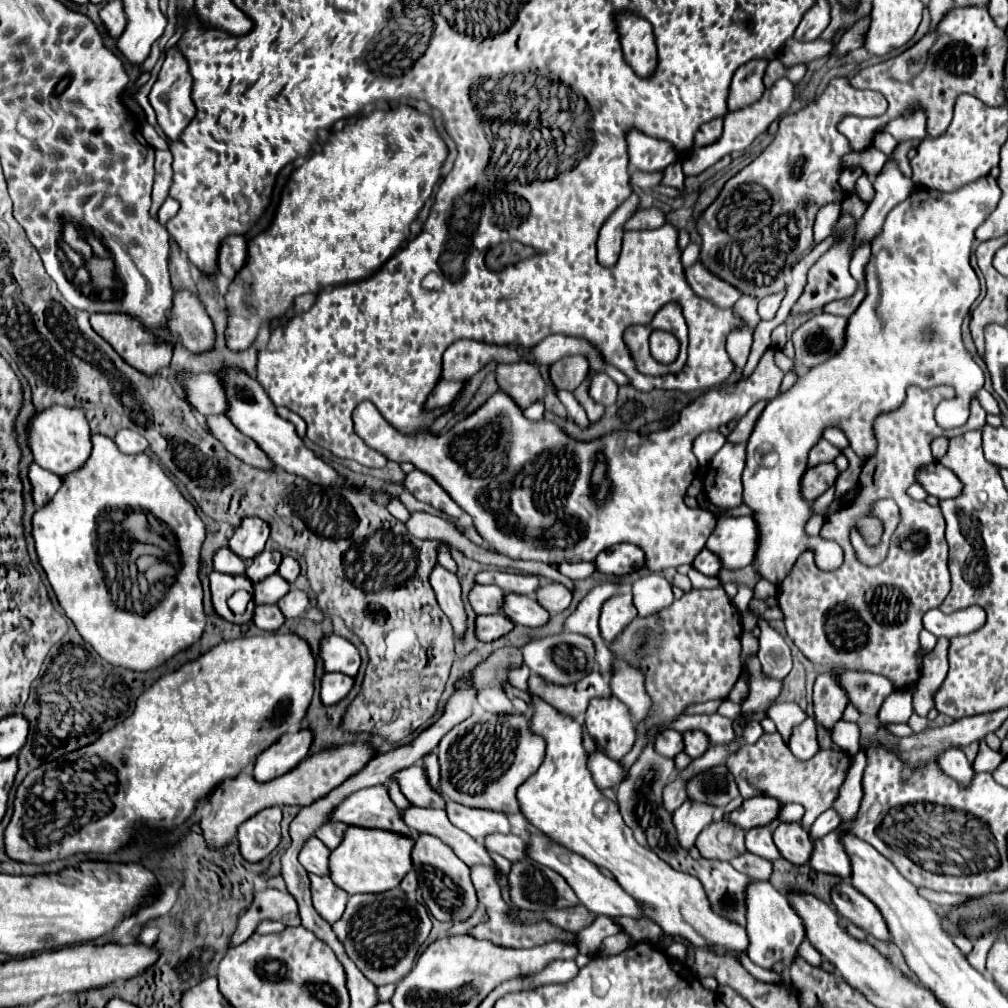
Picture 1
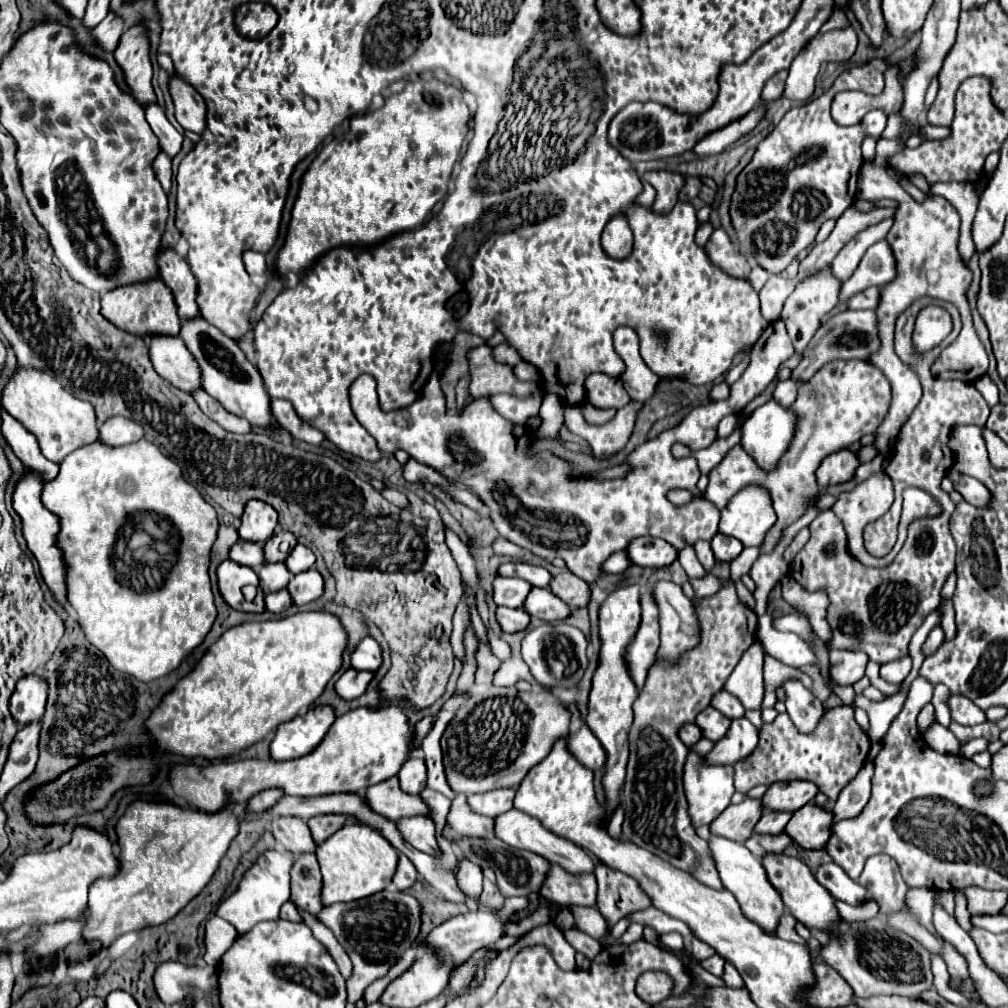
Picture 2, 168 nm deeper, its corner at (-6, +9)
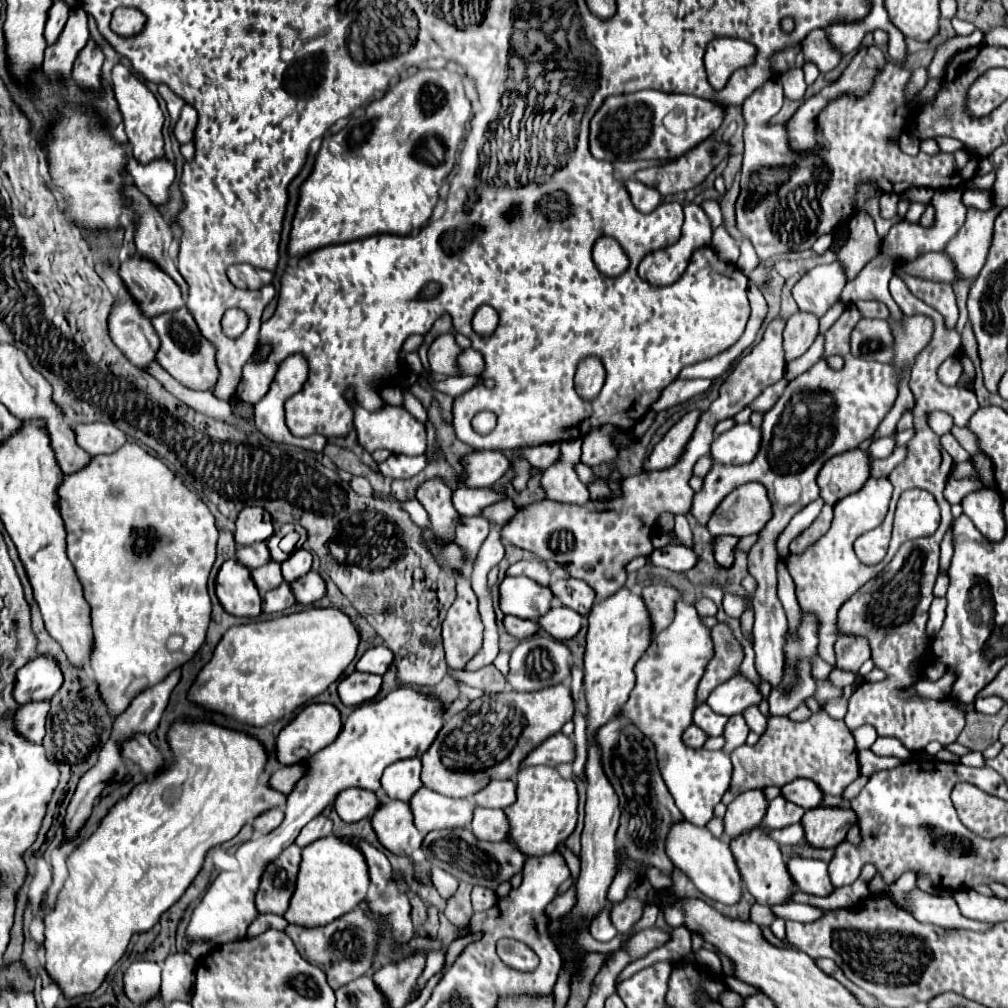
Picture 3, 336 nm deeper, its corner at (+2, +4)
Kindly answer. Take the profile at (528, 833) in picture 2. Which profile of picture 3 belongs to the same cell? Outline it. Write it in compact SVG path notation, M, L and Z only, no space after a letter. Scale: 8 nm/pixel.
M476 806L470 828L478 840L510 842L510 822L504 810L486 810Z

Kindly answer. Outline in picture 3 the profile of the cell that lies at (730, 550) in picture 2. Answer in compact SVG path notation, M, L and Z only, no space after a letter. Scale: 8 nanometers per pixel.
M716 536L712 540L714 544L714 558L720 566L728 568L734 562L734 548L738 544L739 538L735 536Z

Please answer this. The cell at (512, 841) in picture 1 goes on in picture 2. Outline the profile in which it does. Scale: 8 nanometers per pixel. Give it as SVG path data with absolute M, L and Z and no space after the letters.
M458 793L454 797L454 801L450 805L450 811L446 815L446 823L458 835L466 835L466 837L492 835L492 827L494 827L494 821L490 817L482 817L480 813L474 813L470 809L464 793Z

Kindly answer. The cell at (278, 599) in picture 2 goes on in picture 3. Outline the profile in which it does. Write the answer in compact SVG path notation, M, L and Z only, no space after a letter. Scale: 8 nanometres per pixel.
M284 582L278 588L264 594L264 612L266 614L276 614L276 612L282 612L282 610L290 608L294 602L296 602L294 594L292 594L290 586Z

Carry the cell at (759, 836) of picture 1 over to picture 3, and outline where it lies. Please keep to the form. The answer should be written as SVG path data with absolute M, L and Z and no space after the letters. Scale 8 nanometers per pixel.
M778 796L768 804L768 810L766 810L766 816L764 816L760 828L774 830L774 828L784 828L784 826L796 824L796 822L800 822L802 814L804 814L804 810L800 806L794 806L792 802L786 802L782 796Z

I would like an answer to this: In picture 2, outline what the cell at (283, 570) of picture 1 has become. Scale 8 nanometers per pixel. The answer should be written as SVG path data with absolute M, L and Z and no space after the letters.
M296 545L284 563L296 575L296 573L312 569L314 561L316 561L316 555L312 553L312 549L308 549L306 545Z

